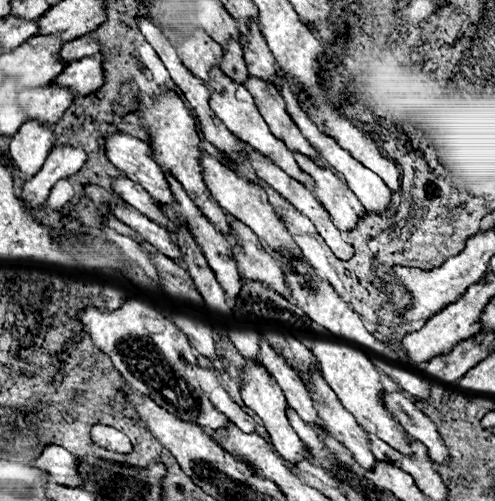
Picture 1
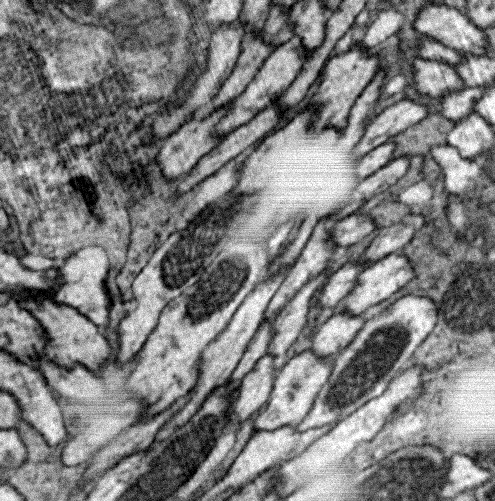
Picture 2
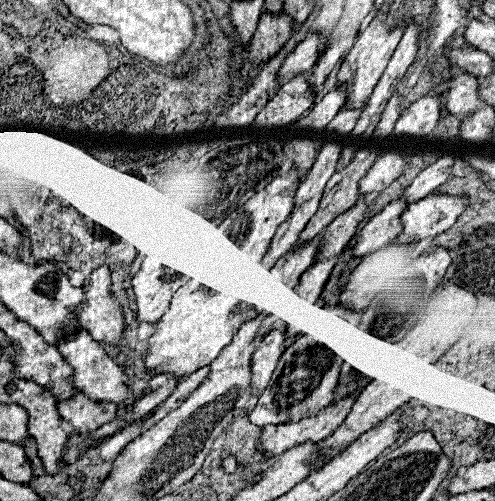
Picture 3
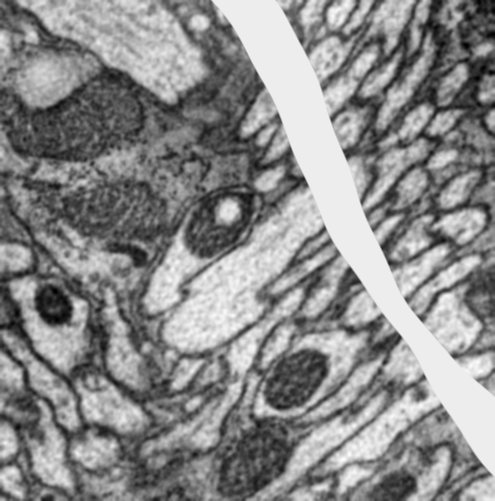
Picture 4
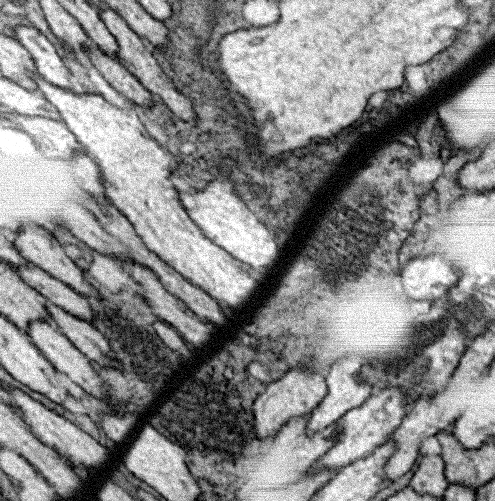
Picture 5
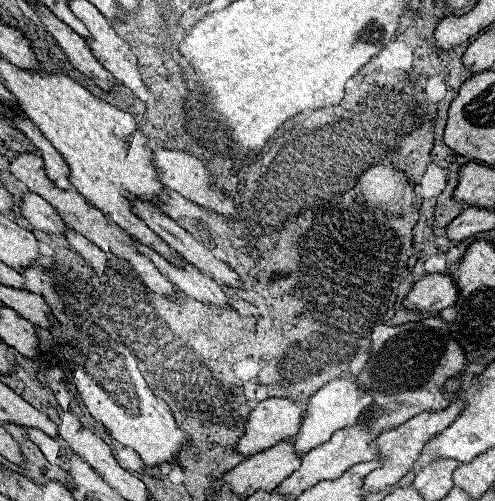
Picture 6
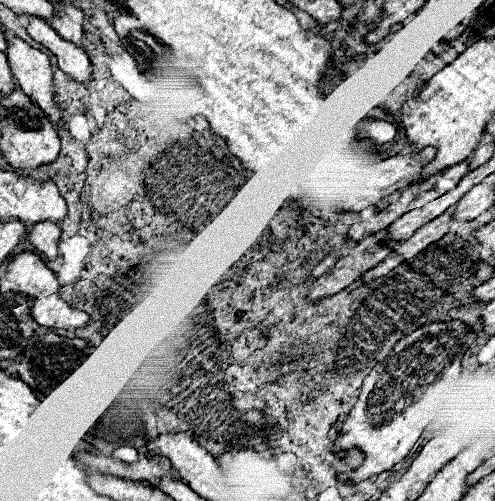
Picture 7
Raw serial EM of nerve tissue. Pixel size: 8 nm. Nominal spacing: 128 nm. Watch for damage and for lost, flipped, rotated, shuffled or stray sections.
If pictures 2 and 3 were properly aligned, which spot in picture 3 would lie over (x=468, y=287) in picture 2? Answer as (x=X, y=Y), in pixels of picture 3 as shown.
(x=478, y=248)

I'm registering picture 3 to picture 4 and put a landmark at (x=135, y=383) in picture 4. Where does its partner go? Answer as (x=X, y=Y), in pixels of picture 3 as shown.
(x=144, y=372)

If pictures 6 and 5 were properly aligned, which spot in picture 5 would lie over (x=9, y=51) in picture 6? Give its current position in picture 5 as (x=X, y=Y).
(x=20, y=43)

